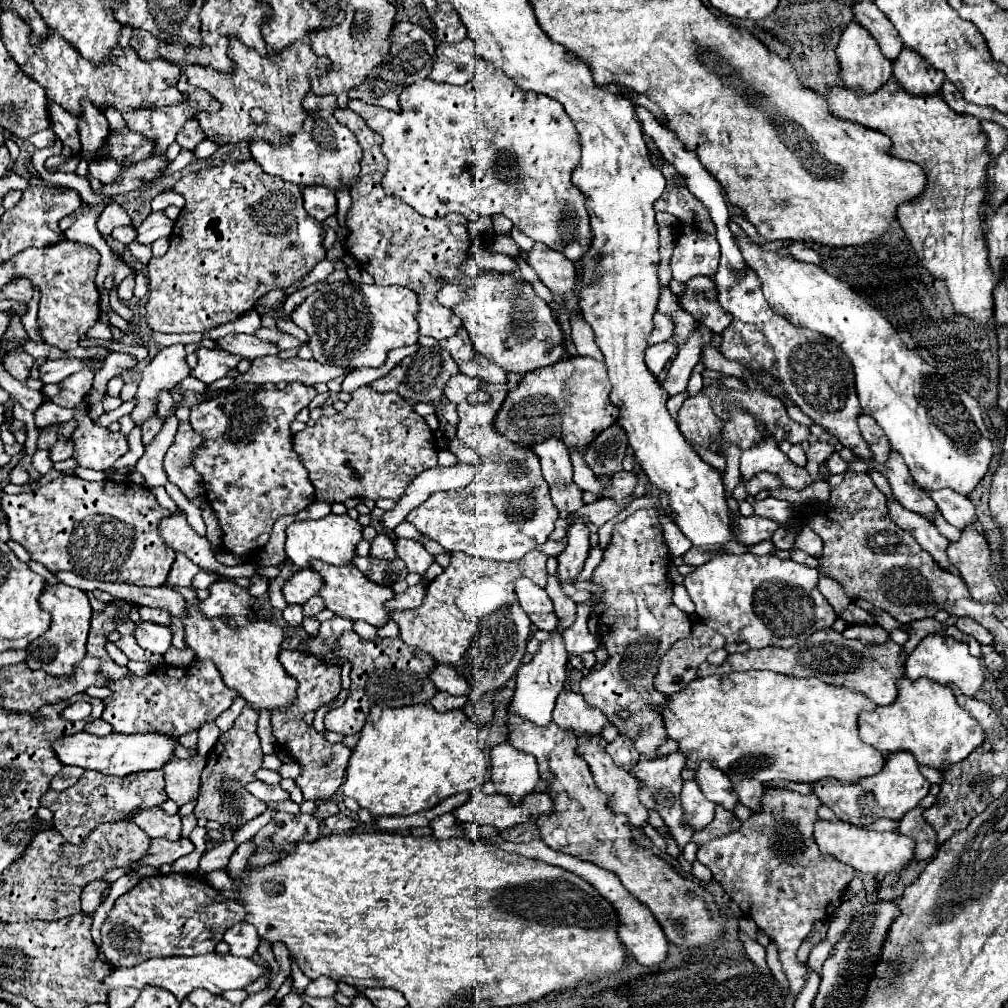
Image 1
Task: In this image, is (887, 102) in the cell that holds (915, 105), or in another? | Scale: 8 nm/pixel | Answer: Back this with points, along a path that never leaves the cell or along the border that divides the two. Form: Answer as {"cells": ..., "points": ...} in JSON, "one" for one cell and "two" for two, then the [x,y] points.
{"cells":"one","points":[[901,113]]}

